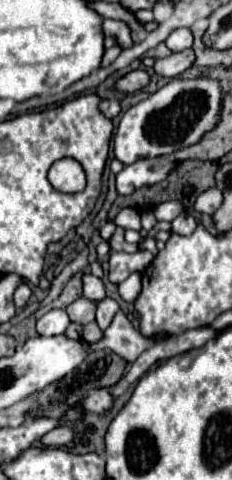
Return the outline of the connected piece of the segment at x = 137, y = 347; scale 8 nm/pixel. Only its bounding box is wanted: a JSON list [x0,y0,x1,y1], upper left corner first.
[90,311,158,362]

